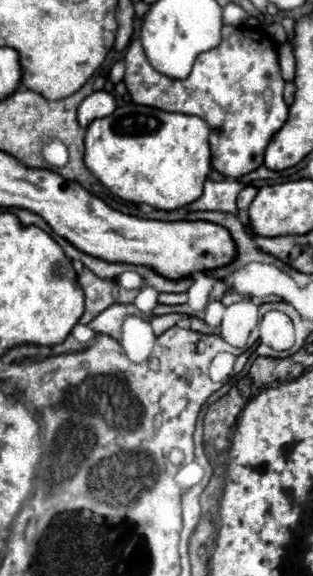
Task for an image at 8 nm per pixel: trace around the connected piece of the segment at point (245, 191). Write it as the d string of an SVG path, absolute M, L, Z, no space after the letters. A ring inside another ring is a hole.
M244 186L242 188L242 192L238 194L238 210L248 210L248 206L250 206L250 202L254 200L254 196L256 196L256 188L254 186Z

